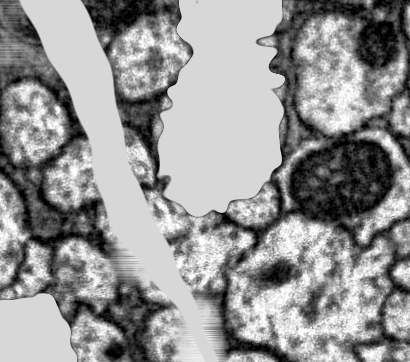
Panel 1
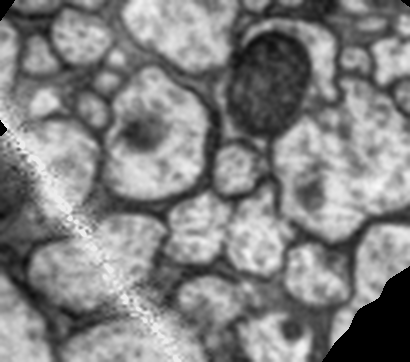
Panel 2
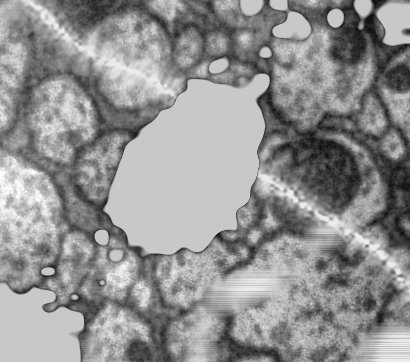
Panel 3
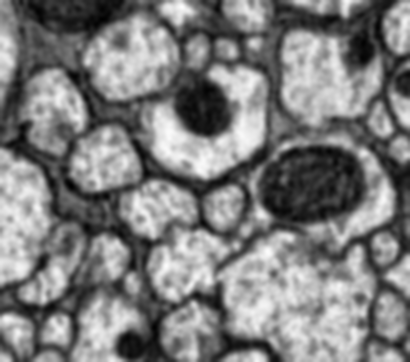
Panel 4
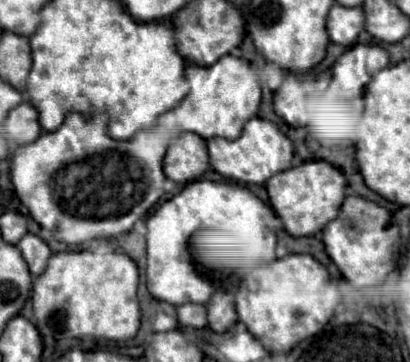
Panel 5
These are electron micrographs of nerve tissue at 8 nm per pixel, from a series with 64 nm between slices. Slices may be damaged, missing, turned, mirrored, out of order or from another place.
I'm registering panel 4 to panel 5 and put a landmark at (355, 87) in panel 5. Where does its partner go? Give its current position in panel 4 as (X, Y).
(50, 266)

